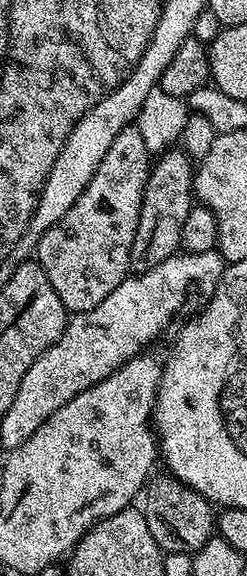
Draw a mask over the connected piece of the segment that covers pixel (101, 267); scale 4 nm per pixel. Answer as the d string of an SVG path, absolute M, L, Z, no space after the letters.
M128 126L113 138L113 146L105 150L105 158L97 166L93 178L85 186L85 190L69 206L69 210L52 228L43 228L38 237L37 263L49 274L49 282L53 282L53 290L67 307L68 313L93 310L100 302L105 302L117 286L126 280L131 272L131 247L137 234L137 222L141 218L143 191L147 185L147 176L153 167L153 153L146 148L145 141L135 126Z

